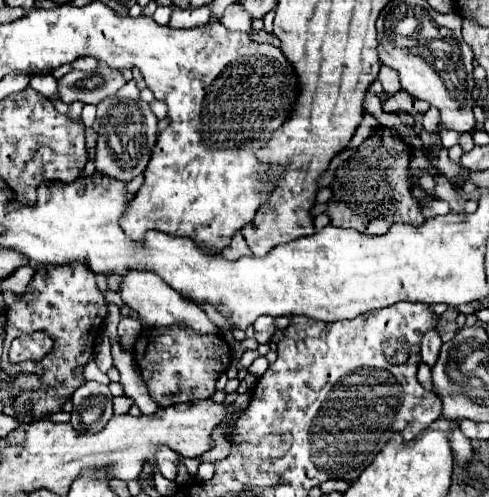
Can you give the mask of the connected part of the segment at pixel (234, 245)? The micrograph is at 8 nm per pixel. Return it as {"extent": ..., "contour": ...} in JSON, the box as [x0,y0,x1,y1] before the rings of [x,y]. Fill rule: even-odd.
{"extent":[221,231,253,259],"contour":[[[237,231],[235,235],[233,235],[233,239],[231,239],[231,243],[221,251],[223,255],[225,255],[225,259],[235,259],[235,257],[243,257],[243,255],[253,255],[251,253],[251,249],[247,247],[247,243],[245,243],[245,237],[241,235],[241,231]]]}

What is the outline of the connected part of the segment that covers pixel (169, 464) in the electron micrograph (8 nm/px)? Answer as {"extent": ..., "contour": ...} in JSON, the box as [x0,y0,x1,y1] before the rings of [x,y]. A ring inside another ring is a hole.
{"extent":[155,447,179,481],"contour":[[[159,447],[155,451],[155,467],[168,480],[175,481],[177,474],[177,463],[179,457],[175,451],[171,451],[169,447]]]}

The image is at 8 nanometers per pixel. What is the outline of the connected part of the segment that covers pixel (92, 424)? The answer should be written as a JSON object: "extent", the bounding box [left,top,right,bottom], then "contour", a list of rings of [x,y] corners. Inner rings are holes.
{"extent":[71,381,113,433],"contour":[[[85,381],[81,389],[71,395],[73,411],[71,411],[71,425],[79,429],[79,433],[97,433],[101,431],[109,417],[113,415],[111,405],[111,391],[109,385],[97,381]]]}

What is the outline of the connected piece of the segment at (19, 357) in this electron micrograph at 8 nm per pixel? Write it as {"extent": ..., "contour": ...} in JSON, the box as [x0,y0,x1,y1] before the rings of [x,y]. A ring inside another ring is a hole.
{"extent":[9,331,53,363],"contour":[[[35,331],[29,333],[25,337],[17,337],[11,343],[11,351],[9,351],[9,359],[11,363],[17,361],[41,361],[45,357],[45,353],[49,353],[53,347],[53,337],[49,337],[43,331]]]}

